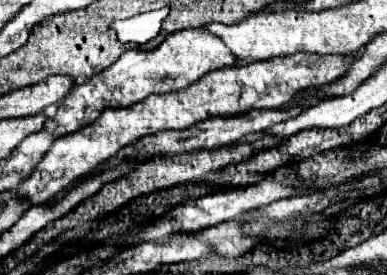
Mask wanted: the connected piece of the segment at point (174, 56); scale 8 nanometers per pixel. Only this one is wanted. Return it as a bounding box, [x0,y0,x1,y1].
[21,28,237,174]

